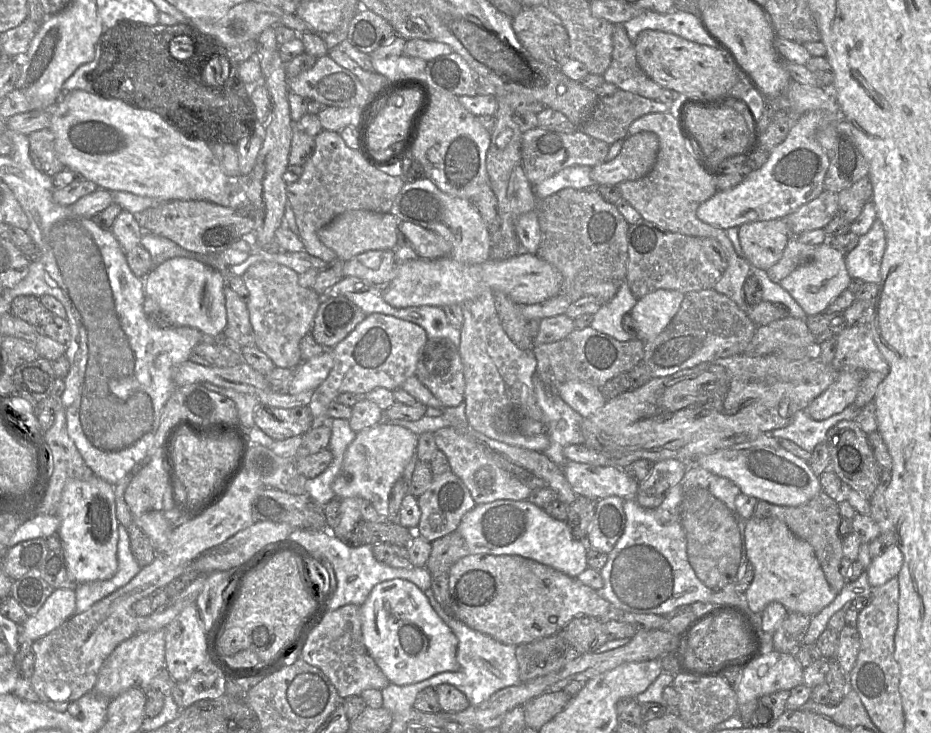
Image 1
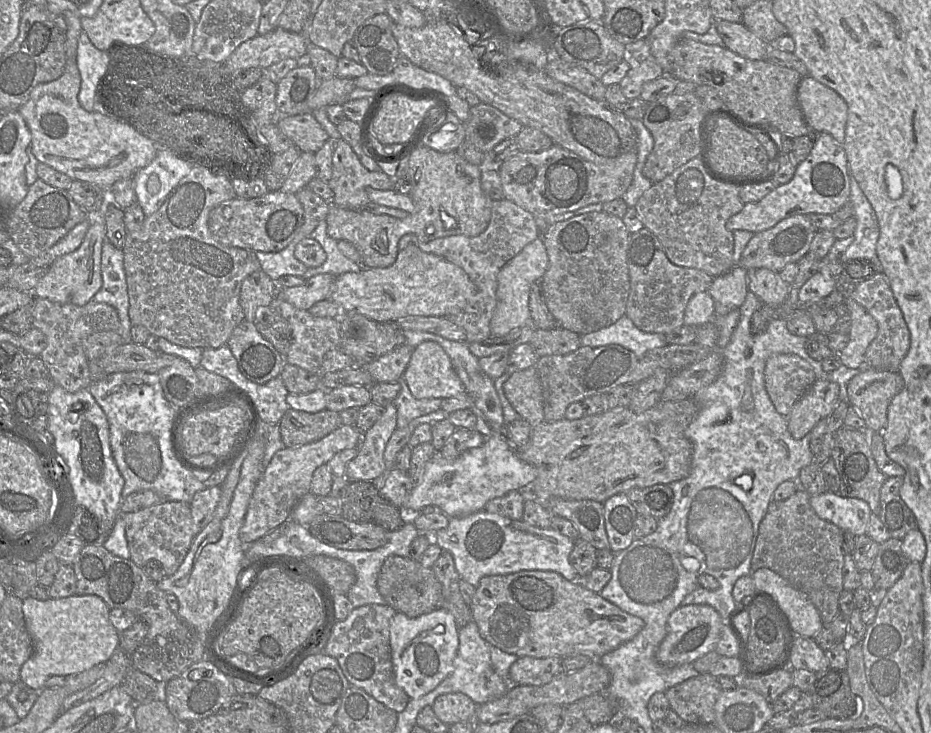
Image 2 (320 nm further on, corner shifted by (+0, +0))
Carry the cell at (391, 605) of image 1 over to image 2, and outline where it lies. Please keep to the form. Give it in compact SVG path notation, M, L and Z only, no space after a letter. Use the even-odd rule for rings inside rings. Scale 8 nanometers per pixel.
M439 608L416 618L396 612L390 620L390 648L397 685L410 699L435 689L453 670L459 647L459 629L452 613Z

